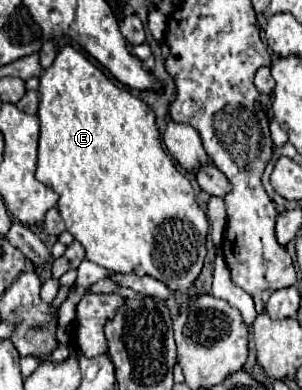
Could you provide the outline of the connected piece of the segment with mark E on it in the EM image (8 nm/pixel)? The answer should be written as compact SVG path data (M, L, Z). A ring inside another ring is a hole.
M65 45L53 65L49 69L43 71L41 75L41 85L39 85L39 95L41 95L41 105L37 111L37 117L41 121L41 137L39 137L39 161L37 161L37 179L41 183L45 183L49 189L53 189L55 193L59 193L59 203L57 209L65 221L67 231L73 235L75 241L79 241L85 249L85 259L93 261L109 271L115 273L137 273L139 277L149 275L165 285L169 285L171 291L177 291L181 295L189 295L189 291L193 289L203 263L205 263L205 239L207 239L207 231L209 231L209 221L207 215L201 211L201 207L195 201L195 193L193 187L189 183L189 179L185 175L181 175L171 159L171 155L163 149L161 141L159 141L159 129L155 125L155 113L149 109L149 105L135 93L131 93L129 89L123 89L119 85L115 85L99 67L95 67L83 53L79 53L77 49L73 49L71 45Z

